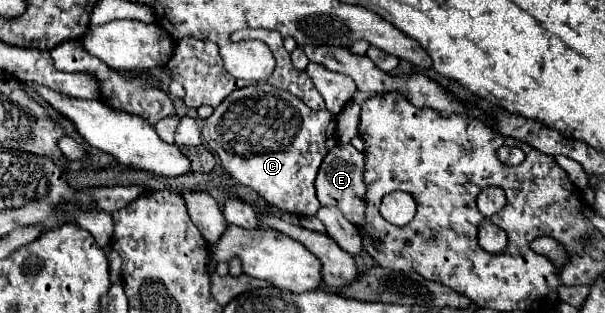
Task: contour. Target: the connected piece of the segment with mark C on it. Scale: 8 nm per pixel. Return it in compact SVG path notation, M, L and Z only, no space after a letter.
M259 82L227 96L205 120L205 134L229 176L253 188L267 204L297 216L313 216L321 208L313 182L325 154L339 144L331 112L311 110L291 92Z

